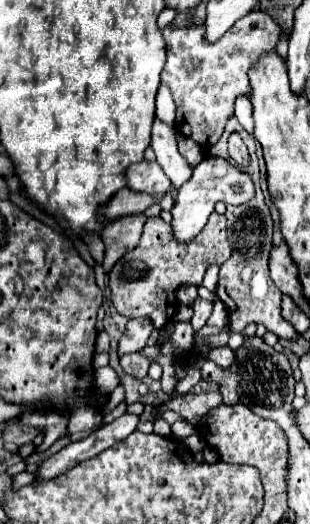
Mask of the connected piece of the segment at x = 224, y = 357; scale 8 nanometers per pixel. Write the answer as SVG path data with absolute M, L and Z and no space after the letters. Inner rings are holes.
M218 348L218 350L212 350L210 354L208 354L208 358L210 360L216 360L222 368L228 368L230 364L232 364L232 360L234 360L234 350L232 348Z

